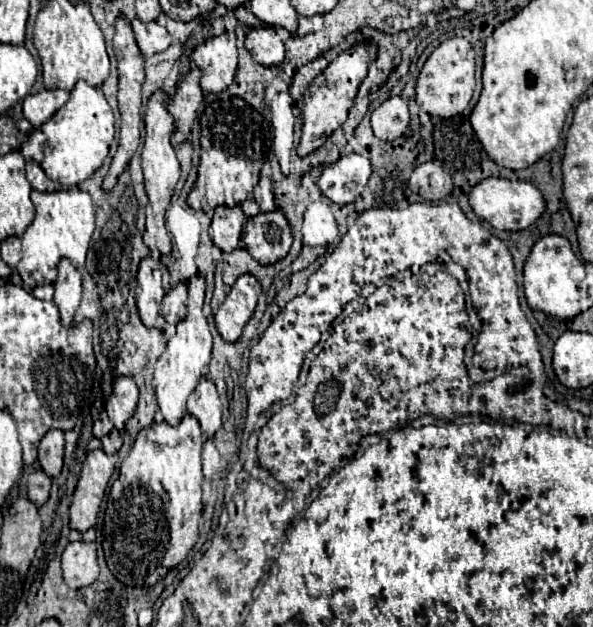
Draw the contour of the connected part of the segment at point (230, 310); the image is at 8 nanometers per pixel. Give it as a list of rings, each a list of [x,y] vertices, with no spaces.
[[[244,274],[236,280],[224,304],[220,306],[220,310],[214,316],[216,330],[220,332],[222,340],[230,344],[240,340],[246,322],[252,318],[256,310],[260,292],[262,292],[260,282],[250,274]]]

